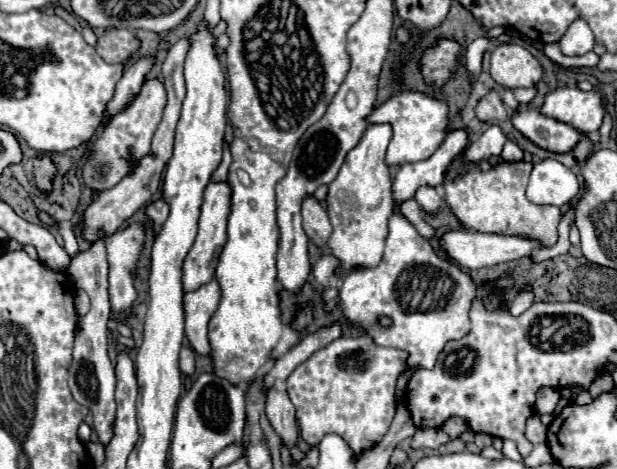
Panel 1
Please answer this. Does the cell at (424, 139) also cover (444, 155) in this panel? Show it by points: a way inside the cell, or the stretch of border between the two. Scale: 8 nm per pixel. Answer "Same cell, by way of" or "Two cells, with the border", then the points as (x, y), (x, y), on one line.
Two cells, with the border (400, 166), (406, 163), (423, 161), (431, 157), (434, 151), (444, 142), (449, 130)

